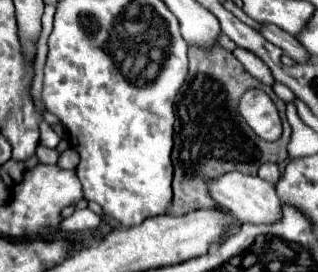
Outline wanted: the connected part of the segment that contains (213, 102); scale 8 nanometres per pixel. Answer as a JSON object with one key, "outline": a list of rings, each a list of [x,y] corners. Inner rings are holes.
{"outline":[[[222,46],[210,48],[190,48],[190,70],[186,82],[182,84],[176,102],[176,124],[174,124],[174,180],[172,190],[174,198],[168,208],[168,214],[182,216],[190,210],[198,208],[212,208],[212,200],[208,196],[208,182],[224,172],[238,170],[242,174],[256,174],[264,162],[282,162],[286,160],[288,152],[286,146],[290,142],[290,124],[286,117],[286,104],[266,84],[260,84],[254,76],[250,76],[244,66],[232,56],[232,52],[224,50]],[[248,88],[262,88],[276,104],[282,116],[283,132],[280,140],[264,142],[260,140],[248,124],[238,114],[240,96]]]}

